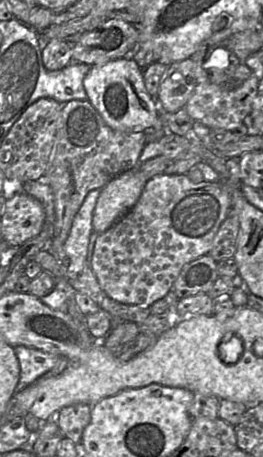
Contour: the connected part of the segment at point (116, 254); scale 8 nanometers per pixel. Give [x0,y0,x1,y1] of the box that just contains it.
[90,174,232,306]

